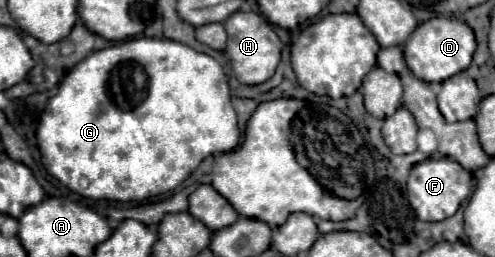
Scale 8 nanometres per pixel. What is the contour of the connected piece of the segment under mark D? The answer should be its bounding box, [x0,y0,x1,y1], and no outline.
[404,16,476,82]

